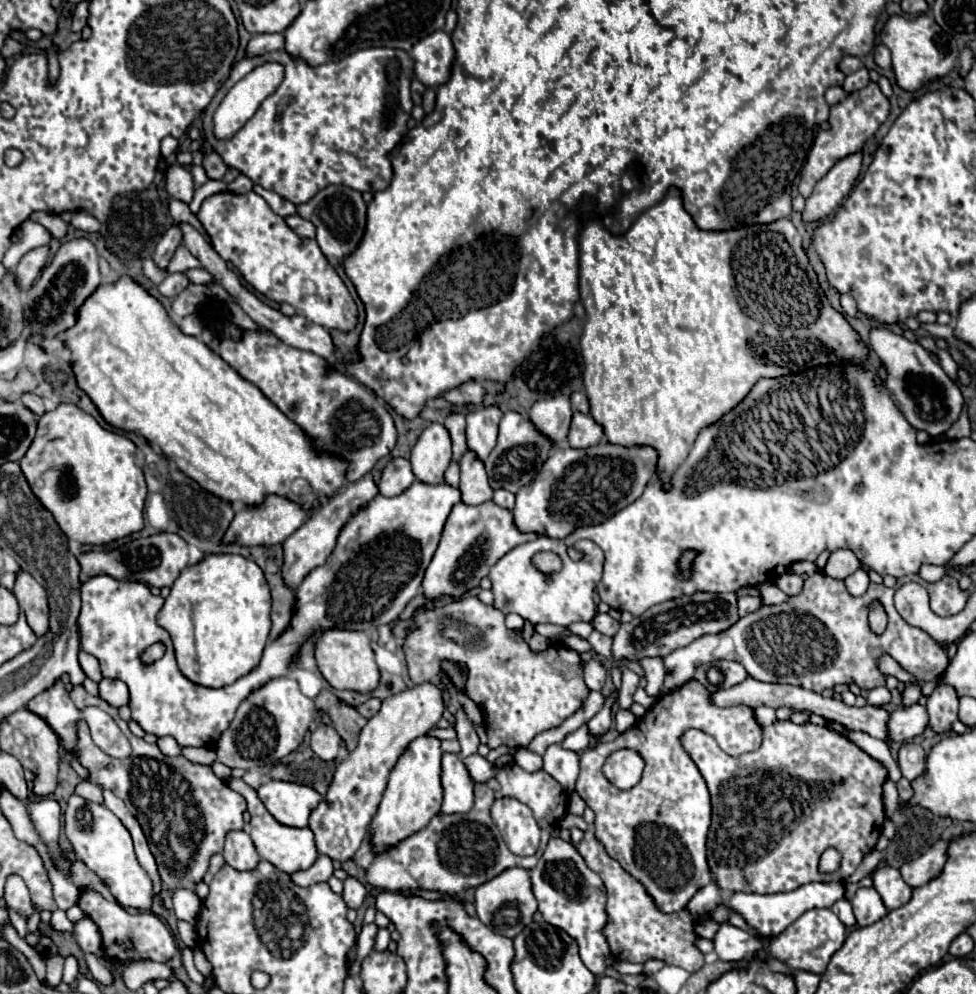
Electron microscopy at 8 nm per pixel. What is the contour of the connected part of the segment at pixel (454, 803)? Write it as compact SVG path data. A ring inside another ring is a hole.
M443 753L441 785L441 813L467 813L473 807L473 779L455 753Z

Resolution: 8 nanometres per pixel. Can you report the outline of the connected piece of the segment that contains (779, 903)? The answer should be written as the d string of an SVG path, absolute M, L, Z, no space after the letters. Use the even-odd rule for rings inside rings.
M809 883L801 889L789 891L789 893L775 893L775 895L757 895L757 893L733 893L731 897L725 897L725 905L731 911L741 913L749 925L755 929L759 937L769 937L781 933L787 925L791 925L797 917L801 917L805 911L815 907L831 907L835 901L843 899L843 883Z

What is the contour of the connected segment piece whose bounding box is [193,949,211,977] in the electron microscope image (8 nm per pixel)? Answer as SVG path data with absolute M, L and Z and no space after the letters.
M193 949L193 953L195 953L195 967L197 967L205 977L207 977L207 975L211 973L211 965L209 965L205 953L203 953L201 949Z

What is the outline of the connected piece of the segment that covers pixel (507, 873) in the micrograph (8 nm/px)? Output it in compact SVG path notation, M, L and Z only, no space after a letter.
M511 867L493 877L491 881L479 885L475 891L475 909L483 925L487 925L489 929L493 929L503 937L509 939L517 937L533 921L533 913L537 911L537 901L531 889L529 871L521 867Z

